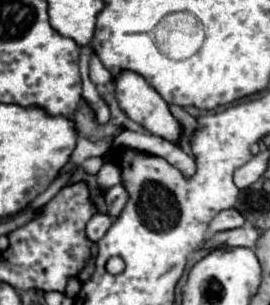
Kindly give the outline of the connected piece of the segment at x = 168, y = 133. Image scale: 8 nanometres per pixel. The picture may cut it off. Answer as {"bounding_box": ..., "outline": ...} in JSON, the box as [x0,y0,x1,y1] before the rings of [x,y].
{"bounding_box":[114,72,184,144],"outline":[[[122,72],[114,80],[114,92],[120,108],[154,136],[178,144],[184,128],[172,116],[164,98],[136,72]]]}

